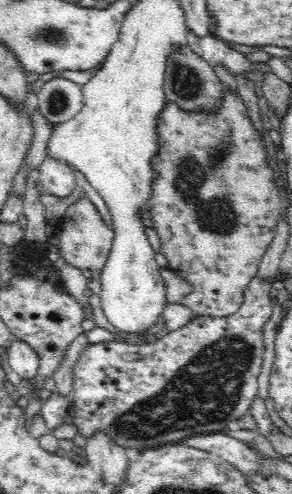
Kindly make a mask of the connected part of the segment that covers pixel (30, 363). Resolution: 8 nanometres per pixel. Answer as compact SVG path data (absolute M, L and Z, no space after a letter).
M16 339L7 348L8 366L26 383L39 377L39 354L28 343Z

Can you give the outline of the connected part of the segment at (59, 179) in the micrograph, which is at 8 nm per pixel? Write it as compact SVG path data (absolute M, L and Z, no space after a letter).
M47 160L39 170L39 180L48 194L65 198L74 196L77 185L71 167L54 160Z

